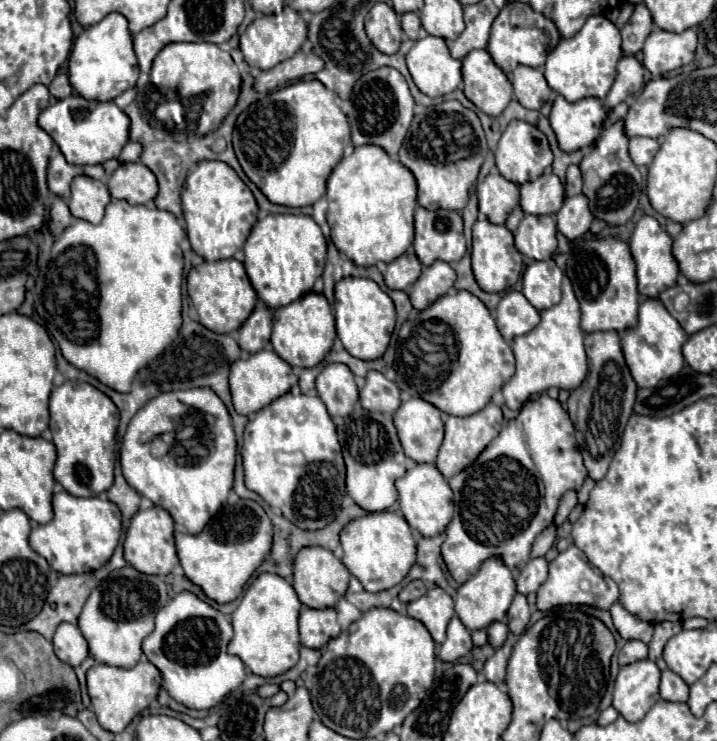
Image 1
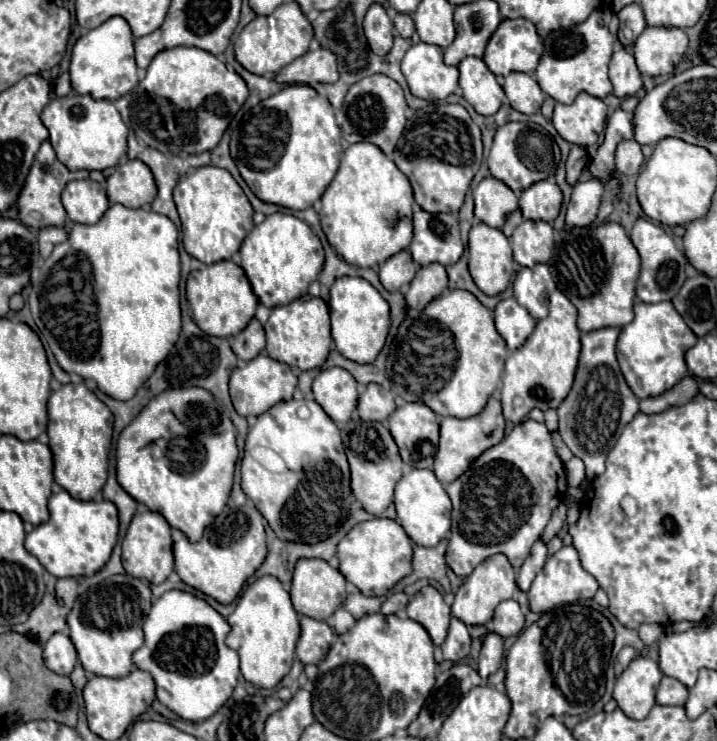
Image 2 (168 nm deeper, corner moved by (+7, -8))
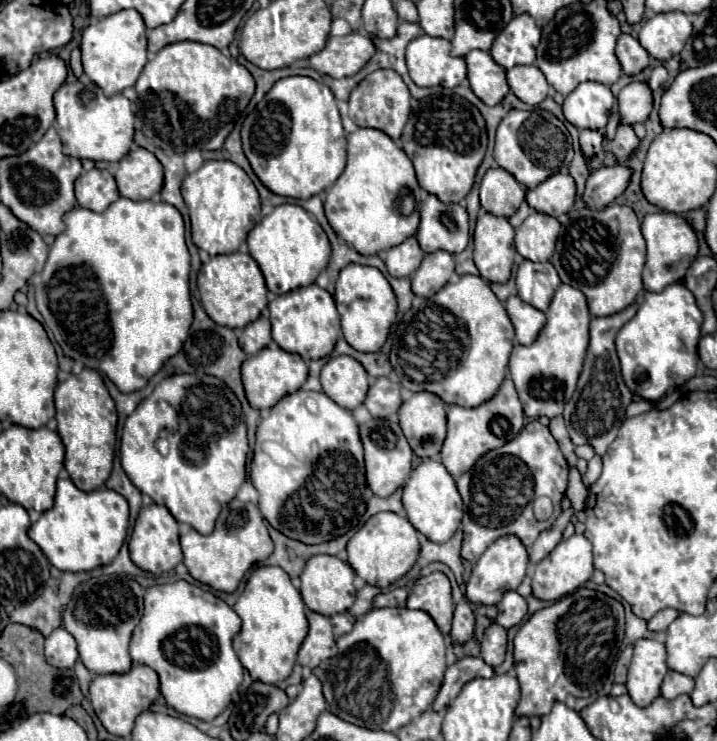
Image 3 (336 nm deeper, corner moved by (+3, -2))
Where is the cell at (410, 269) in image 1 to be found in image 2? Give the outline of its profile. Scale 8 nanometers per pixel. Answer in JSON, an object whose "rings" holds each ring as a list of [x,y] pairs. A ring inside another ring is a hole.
{"rings":[[[401,250],[379,266],[379,278],[385,290],[393,292],[393,290],[401,290],[403,286],[407,286],[419,268],[421,266],[411,258],[411,252]]]}

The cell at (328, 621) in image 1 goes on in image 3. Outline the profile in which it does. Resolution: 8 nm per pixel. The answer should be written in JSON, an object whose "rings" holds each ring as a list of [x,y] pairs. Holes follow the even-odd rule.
{"rings":[[[305,610],[309,620],[309,634],[301,644],[299,650],[299,664],[307,668],[319,666],[319,662],[331,658],[335,654],[335,634],[331,620],[327,616],[321,616],[313,610]]]}

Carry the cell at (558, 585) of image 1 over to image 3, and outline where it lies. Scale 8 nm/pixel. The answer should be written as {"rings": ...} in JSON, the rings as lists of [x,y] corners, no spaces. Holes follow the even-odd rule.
{"rings":[[[573,534],[569,540],[561,540],[557,548],[543,558],[533,572],[533,596],[545,602],[553,602],[569,592],[575,592],[579,586],[583,586],[593,576],[593,554],[591,554],[591,542],[583,534]]]}

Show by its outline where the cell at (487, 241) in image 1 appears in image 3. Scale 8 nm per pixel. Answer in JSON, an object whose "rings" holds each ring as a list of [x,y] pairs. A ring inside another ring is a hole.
{"rings":[[[481,214],[477,218],[473,242],[473,258],[479,274],[493,284],[505,284],[511,276],[515,258],[513,226],[509,220],[493,214]]]}

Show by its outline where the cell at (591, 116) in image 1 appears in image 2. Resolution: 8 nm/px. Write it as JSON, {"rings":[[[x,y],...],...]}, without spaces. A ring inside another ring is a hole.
{"rings":[[[579,92],[573,104],[555,104],[553,124],[557,132],[575,146],[591,146],[605,130],[607,104],[587,92]]]}

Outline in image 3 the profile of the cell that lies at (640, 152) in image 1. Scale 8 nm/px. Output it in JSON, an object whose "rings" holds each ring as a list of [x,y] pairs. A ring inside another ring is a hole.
{"rings":[[[619,124],[615,140],[609,142],[609,150],[615,154],[617,160],[627,162],[639,150],[639,144],[641,144],[641,140],[633,132],[633,128],[625,126],[625,124]]]}

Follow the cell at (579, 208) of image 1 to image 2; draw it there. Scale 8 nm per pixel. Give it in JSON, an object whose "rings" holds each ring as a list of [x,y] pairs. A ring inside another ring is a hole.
{"rings":[[[591,178],[587,182],[577,182],[573,188],[571,202],[567,206],[567,218],[565,228],[575,226],[589,226],[597,218],[597,210],[603,196],[603,182],[597,178]]]}

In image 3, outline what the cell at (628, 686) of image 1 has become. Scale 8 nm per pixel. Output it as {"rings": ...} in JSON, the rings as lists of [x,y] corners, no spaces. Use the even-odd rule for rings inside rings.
{"rings":[[[637,640],[625,682],[631,700],[637,706],[649,706],[659,696],[667,672],[665,646],[655,640]]]}

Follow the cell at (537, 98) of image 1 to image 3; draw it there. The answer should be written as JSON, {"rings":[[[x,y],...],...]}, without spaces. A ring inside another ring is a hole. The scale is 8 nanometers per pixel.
{"rings":[[[535,64],[513,66],[507,70],[507,82],[511,86],[511,92],[525,104],[537,106],[549,96],[549,84]]]}

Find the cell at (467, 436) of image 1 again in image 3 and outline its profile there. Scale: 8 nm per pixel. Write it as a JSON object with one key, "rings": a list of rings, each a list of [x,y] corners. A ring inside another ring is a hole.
{"rings":[[[507,378],[499,392],[477,408],[461,408],[447,406],[447,438],[441,450],[441,462],[451,476],[459,476],[467,472],[485,452],[501,448],[509,440],[513,440],[523,428],[523,408],[517,398],[513,382]]]}

